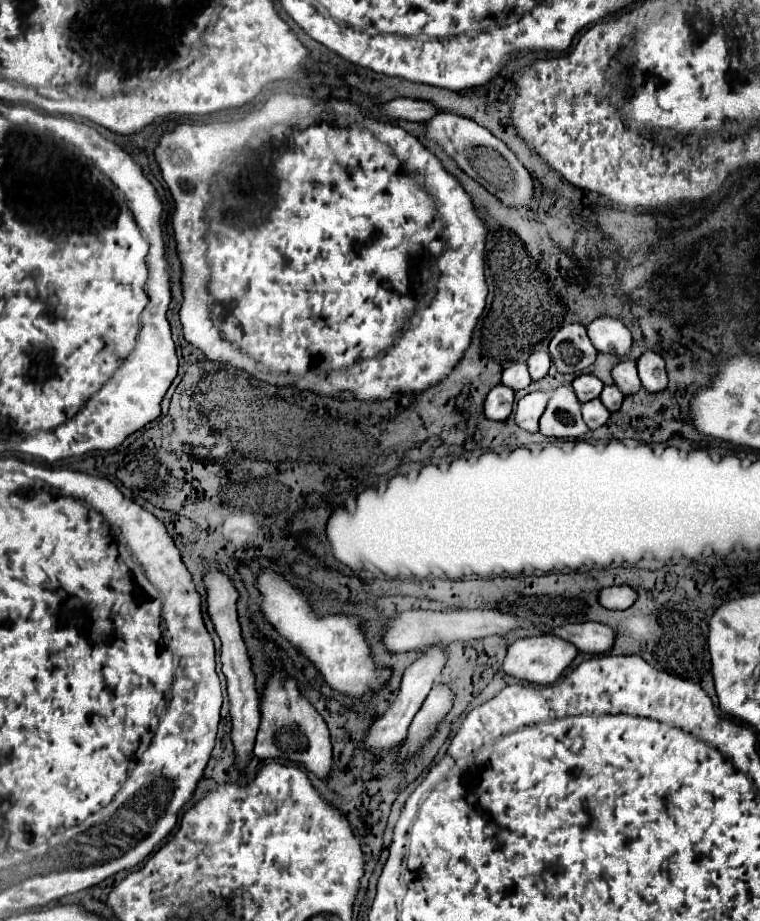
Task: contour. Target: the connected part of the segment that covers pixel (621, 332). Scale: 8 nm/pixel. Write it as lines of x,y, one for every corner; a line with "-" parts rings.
598,317
588,325
588,337
598,353
612,353
624,359
630,353
632,337
620,319

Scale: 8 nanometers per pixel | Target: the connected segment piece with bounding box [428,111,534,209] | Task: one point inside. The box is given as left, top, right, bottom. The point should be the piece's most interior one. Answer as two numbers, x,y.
484,157

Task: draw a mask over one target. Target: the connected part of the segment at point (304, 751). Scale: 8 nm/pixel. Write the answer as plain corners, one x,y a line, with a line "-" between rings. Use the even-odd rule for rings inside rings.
274,671
274,675
270,677
266,685
260,713
262,713
262,721
258,727
258,737
256,737
256,747
254,747
256,757
288,759
292,763
302,765
306,771
314,773
318,779
330,777
332,743
330,743
328,727
324,719
318,715
318,711
312,707
312,703
300,695
296,681
284,679
282,671

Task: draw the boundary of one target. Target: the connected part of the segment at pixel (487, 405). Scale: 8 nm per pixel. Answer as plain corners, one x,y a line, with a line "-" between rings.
496,385
484,401
484,415
488,419
494,421
502,421
510,415
512,411
512,403
514,403
514,391
504,387
504,385

